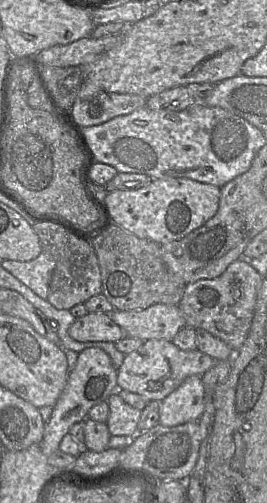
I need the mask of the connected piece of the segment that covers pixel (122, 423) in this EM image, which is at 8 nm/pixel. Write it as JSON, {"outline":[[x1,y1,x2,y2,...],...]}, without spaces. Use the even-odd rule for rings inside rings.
{"outline":[[114,393,107,399,110,414,106,422,111,436,134,437,138,432,141,410,131,407]]}

